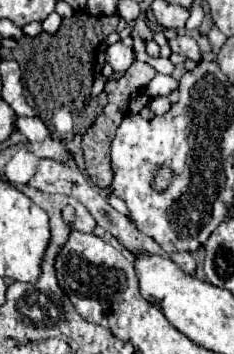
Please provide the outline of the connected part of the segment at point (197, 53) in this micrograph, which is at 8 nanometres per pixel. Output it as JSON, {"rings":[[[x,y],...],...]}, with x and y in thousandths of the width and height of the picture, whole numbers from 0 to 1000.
{"rings":[[[774,96],[774,102],[756,102],[748,113],[722,113],[722,130],[731,130],[739,147],[782,153],[791,164],[808,164],[808,169],[825,169],[825,175],[842,175],[842,181],[859,175],[859,141],[850,141],[842,119],[833,119],[816,102]]]}

